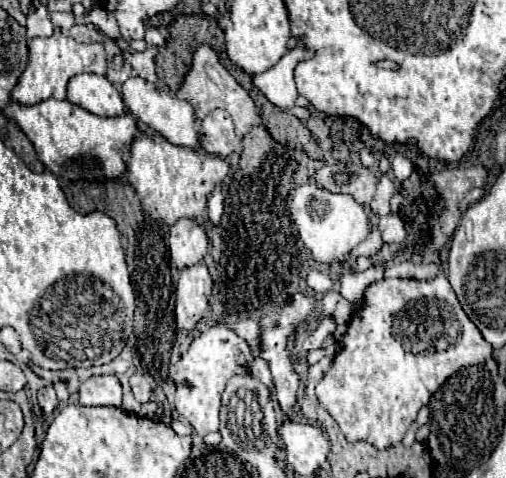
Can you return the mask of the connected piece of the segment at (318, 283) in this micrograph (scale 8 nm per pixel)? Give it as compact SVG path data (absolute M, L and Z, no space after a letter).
M313 271L308 274L306 283L316 293L319 293L330 290L334 282L329 276L318 271Z

